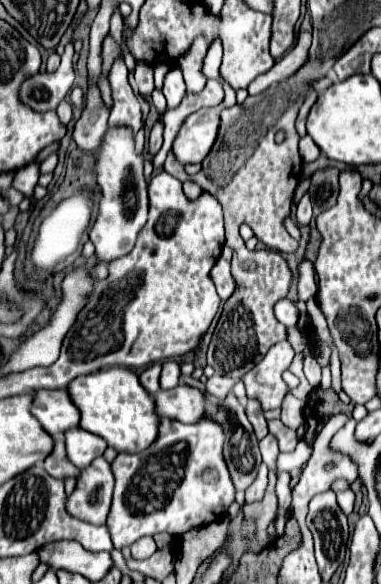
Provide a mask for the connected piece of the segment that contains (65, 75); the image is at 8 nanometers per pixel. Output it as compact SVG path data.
M73 41L67 43L61 57L61 65L55 73L37 73L29 77L19 91L19 97L25 105L35 111L51 111L67 97L73 87Z

